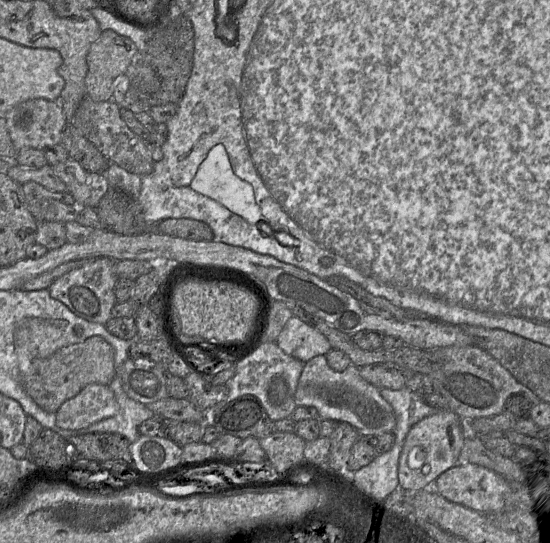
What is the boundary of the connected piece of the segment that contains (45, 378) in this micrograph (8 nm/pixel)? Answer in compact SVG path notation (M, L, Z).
M92 336L84 342L63 347L49 357L33 360L23 371L23 387L44 411L56 413L66 400L75 397L87 385L93 383L109 385L115 376L114 348L103 337Z

